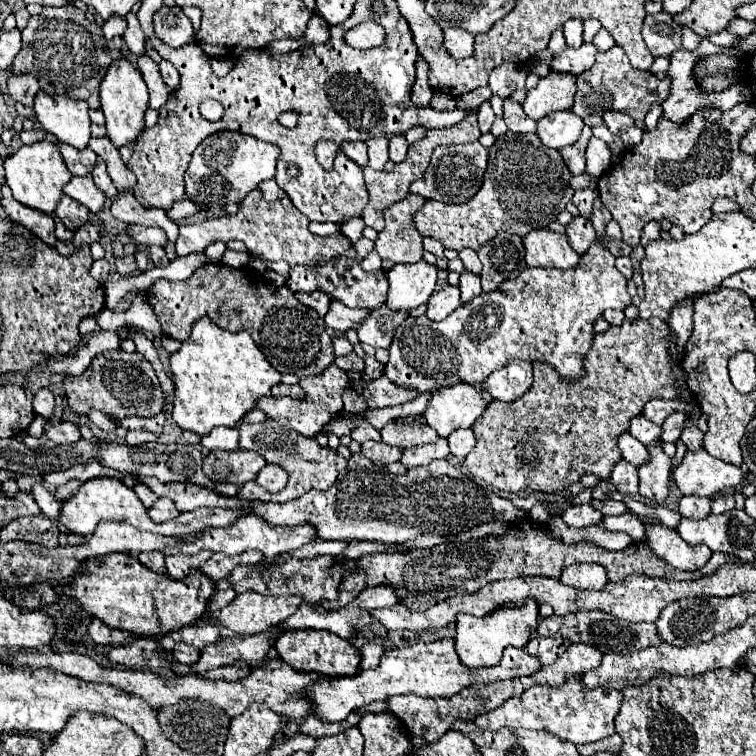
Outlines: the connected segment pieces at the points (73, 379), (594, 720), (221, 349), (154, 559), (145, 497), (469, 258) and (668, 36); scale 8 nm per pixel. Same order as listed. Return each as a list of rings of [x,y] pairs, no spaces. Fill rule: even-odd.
[[[119,348],[103,352],[93,358],[85,374],[65,376],[63,386],[65,386],[69,410],[77,414],[87,414],[89,410],[95,408],[101,410],[103,414],[113,416],[115,420],[123,420],[127,416],[151,418],[159,414],[163,408],[163,394],[155,370],[139,352],[125,354]]]
[[[571,676],[563,686],[531,686],[519,696],[509,698],[497,710],[485,714],[485,722],[479,722],[481,728],[531,728],[531,730],[547,730],[561,740],[569,740],[573,744],[589,744],[597,742],[615,732],[613,718],[617,716],[623,702],[623,694],[611,688],[585,688],[581,676]]]
[[[199,318],[193,324],[191,336],[181,344],[181,348],[171,354],[171,378],[175,384],[173,400],[173,420],[181,430],[193,430],[203,436],[215,426],[237,426],[239,418],[253,408],[253,400],[259,396],[269,396],[271,388],[281,382],[281,374],[267,362],[263,352],[255,346],[247,332],[229,332],[219,328],[211,318]]]
[[[153,550],[153,552],[141,552],[137,558],[139,558],[141,564],[145,564],[147,568],[151,568],[153,572],[165,574],[165,554],[163,554],[163,552],[159,552],[159,550]]]
[[[135,484],[135,486],[133,486],[133,492],[139,496],[139,500],[143,502],[145,508],[149,508],[149,506],[157,500],[157,496],[155,496],[145,484]]]
[[[465,248],[463,252],[459,252],[459,258],[463,260],[463,264],[465,264],[465,268],[467,268],[469,272],[479,274],[479,270],[481,270],[481,262],[479,262],[479,258],[477,258],[477,252],[475,252],[475,250]]]
[[[647,14],[643,24],[643,38],[653,56],[673,54],[681,48],[681,30],[671,14]]]

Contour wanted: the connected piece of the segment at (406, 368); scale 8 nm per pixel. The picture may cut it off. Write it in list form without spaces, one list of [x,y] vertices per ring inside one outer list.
[[[603,238],[595,240],[591,244],[591,248],[581,256],[577,268],[573,270],[551,270],[551,268],[525,268],[517,278],[513,280],[507,280],[507,282],[501,282],[493,292],[483,292],[479,294],[477,298],[473,298],[471,302],[463,304],[461,308],[455,310],[455,314],[449,314],[443,322],[431,322],[427,316],[419,316],[419,318],[407,318],[397,330],[395,330],[395,336],[393,336],[393,344],[389,348],[391,356],[389,356],[389,362],[387,362],[387,368],[385,368],[385,374],[397,382],[399,386],[411,386],[419,392],[427,392],[427,390],[433,390],[435,386],[453,386],[453,384],[459,384],[459,382],[467,382],[467,384],[473,384],[473,386],[479,386],[493,370],[497,368],[503,368],[509,360],[513,358],[519,358],[519,360],[545,360],[545,362],[551,362],[559,374],[567,380],[575,380],[583,374],[583,366],[581,366],[581,360],[583,356],[587,354],[589,346],[591,346],[591,338],[593,338],[593,322],[607,310],[607,308],[619,308],[619,310],[625,310],[627,306],[631,306],[631,296],[627,292],[627,278],[623,278],[623,274],[615,268],[615,256],[607,250],[607,242]]]

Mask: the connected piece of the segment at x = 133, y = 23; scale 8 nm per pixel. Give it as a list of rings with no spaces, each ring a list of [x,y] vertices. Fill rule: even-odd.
[[[129,12],[125,16],[127,20],[127,30],[125,30],[125,44],[129,46],[129,50],[135,56],[143,56],[145,54],[145,34],[141,30],[141,24],[137,20],[137,16],[133,12]]]

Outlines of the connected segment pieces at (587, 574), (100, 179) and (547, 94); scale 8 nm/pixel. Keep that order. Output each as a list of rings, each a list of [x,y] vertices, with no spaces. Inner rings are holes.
[[[571,564],[563,568],[559,582],[573,586],[577,590],[603,590],[603,586],[609,584],[607,570],[601,564]]]
[[[97,158],[97,164],[95,164],[95,168],[93,168],[93,180],[95,180],[95,184],[97,184],[97,188],[101,188],[103,192],[105,192],[105,196],[107,198],[115,198],[115,194],[117,194],[117,188],[115,188],[115,184],[113,184],[113,180],[109,178],[109,174],[107,174],[107,166],[105,166],[105,162],[103,162],[103,158]]]
[[[549,72],[549,76],[541,78],[539,84],[531,92],[527,92],[523,110],[533,120],[541,120],[549,112],[573,108],[575,94],[577,78],[573,74]]]

